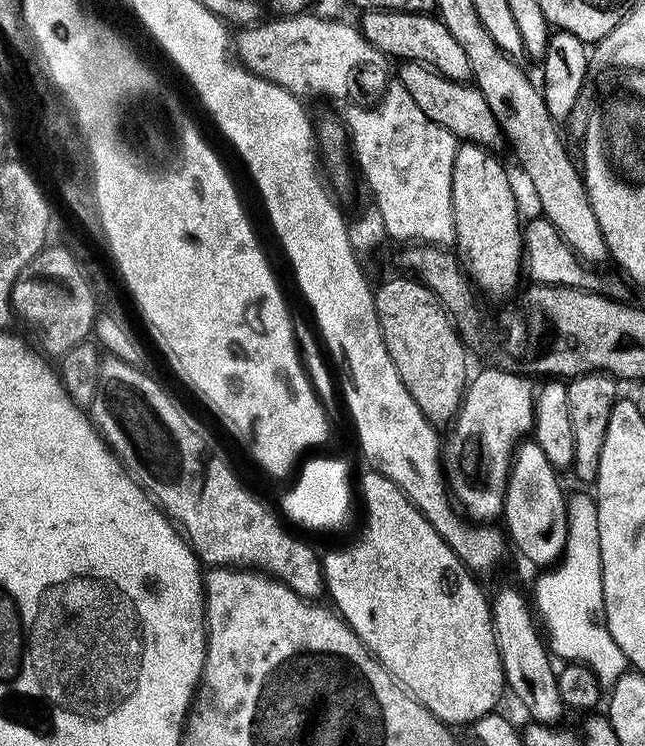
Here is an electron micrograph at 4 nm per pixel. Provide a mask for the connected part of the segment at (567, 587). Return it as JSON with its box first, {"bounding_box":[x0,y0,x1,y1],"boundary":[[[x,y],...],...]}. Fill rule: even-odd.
{"bounding_box":[534,494,629,686],"boundary":[[[580,494],[569,501],[567,544],[559,562],[538,577],[534,586],[534,608],[546,633],[546,644],[553,657],[589,668],[601,685],[610,686],[629,667],[604,617],[602,594],[601,538],[595,497]],[[536,598],[536,600],[535,600]],[[560,620],[560,628],[556,625]],[[548,631],[548,632],[547,632]]]}

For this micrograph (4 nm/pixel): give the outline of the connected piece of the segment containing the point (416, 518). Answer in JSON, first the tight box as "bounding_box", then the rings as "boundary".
{"bounding_box":[322,470,505,726],"boundary":[[[367,470],[360,476],[360,488],[358,484],[358,496],[364,499],[364,529],[360,532],[360,537],[353,544],[348,544],[345,548],[332,548],[328,553],[323,553],[322,563],[324,572],[324,586],[327,595],[332,595],[331,603],[335,611],[342,617],[345,625],[352,629],[353,634],[364,643],[365,648],[372,653],[380,665],[385,668],[396,680],[399,680],[412,696],[425,708],[429,708],[439,720],[444,721],[449,726],[464,724],[470,726],[478,718],[488,715],[497,707],[500,700],[500,691],[505,691],[504,667],[500,661],[500,651],[496,645],[496,631],[492,629],[492,610],[489,597],[484,597],[482,589],[476,585],[477,577],[468,571],[468,567],[461,562],[458,554],[450,550],[450,546],[430,526],[430,522],[419,510],[416,509],[404,492],[390,478],[386,478],[382,473],[375,470]]]}

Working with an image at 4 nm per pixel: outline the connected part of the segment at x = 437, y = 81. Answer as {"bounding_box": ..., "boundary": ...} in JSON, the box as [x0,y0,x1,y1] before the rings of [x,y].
{"bounding_box":[398,60,502,150],"boundary":[[[406,60],[399,65],[398,81],[406,88],[415,105],[430,122],[444,127],[456,137],[457,141],[479,144],[489,150],[495,149],[495,144],[502,140],[499,122],[495,120],[489,103],[483,97],[482,91],[472,82],[451,80],[440,72],[433,72],[426,64],[416,60]]]}

